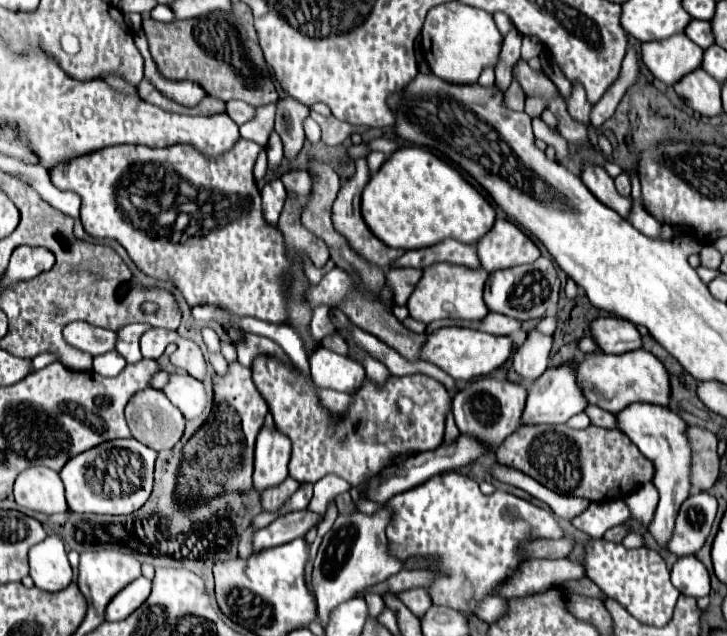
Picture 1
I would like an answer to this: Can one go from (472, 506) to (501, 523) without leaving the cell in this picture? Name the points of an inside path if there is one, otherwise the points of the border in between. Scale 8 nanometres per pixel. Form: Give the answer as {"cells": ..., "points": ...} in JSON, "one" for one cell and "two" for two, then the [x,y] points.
{"cells":"one","points":[[481,524]]}

